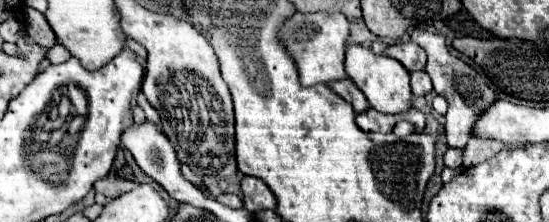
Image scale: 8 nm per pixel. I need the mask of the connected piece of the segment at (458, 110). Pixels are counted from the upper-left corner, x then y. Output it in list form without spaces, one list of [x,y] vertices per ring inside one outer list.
[[[413,29],[411,39],[427,51],[425,71],[433,81],[435,93],[445,97],[447,103],[449,103],[449,109],[447,109],[447,115],[445,115],[447,145],[463,149],[465,143],[471,139],[471,127],[477,121],[479,113],[485,111],[485,107],[489,107],[497,99],[497,95],[483,83],[483,79],[477,75],[477,71],[473,67],[469,67],[465,61],[461,61],[459,57],[455,57],[447,51],[443,35],[429,33],[429,31],[423,31],[423,29]]]

